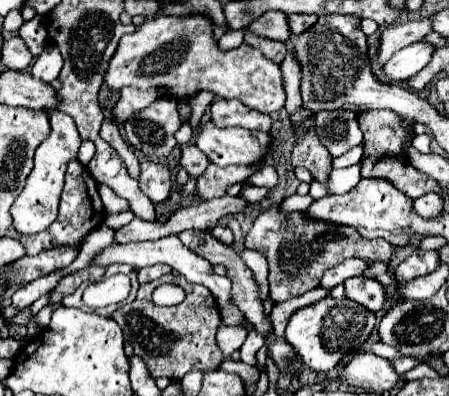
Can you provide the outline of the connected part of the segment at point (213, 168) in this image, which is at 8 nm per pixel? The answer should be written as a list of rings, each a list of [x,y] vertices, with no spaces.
[[[209,165],[205,175],[201,179],[197,179],[197,189],[195,189],[195,197],[199,201],[209,201],[209,199],[217,199],[223,197],[227,187],[241,183],[243,179],[247,179],[249,175],[253,175],[257,171],[257,167],[237,167],[237,165],[227,165],[227,167],[217,167],[217,165]]]

